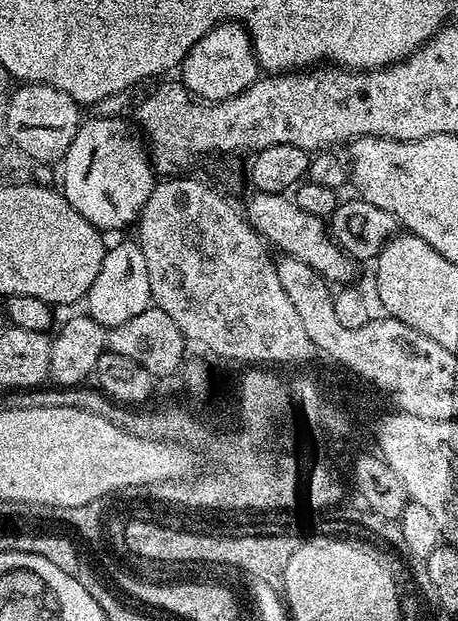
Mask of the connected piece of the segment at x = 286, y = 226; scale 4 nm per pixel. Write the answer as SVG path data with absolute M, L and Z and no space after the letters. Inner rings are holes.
M255 192L250 196L252 198L247 202L245 217L248 224L263 237L264 242L274 249L276 246L283 254L309 264L309 268L313 268L321 277L326 278L328 283L347 284L352 281L353 260L332 238L328 223L324 219L313 216L302 208L297 208L297 204L287 194Z

